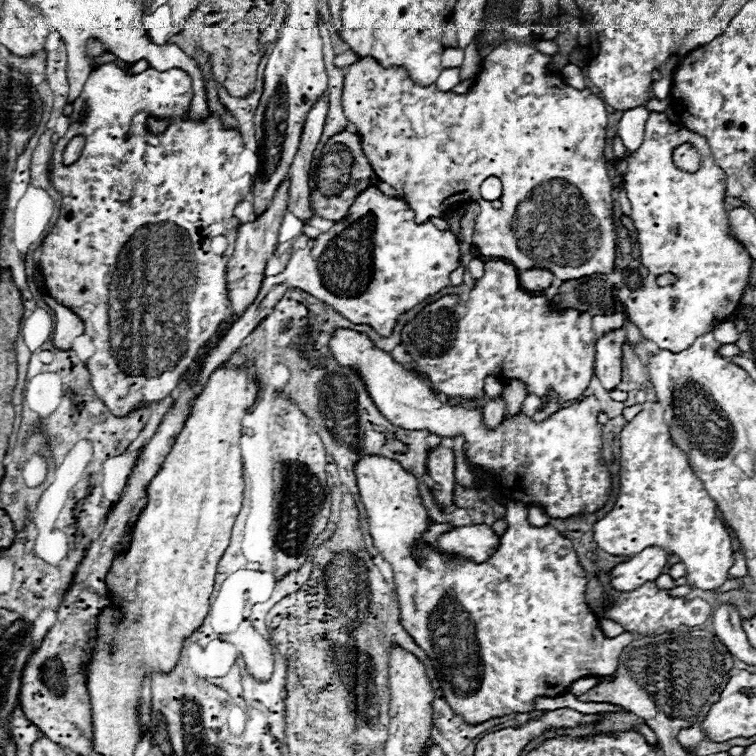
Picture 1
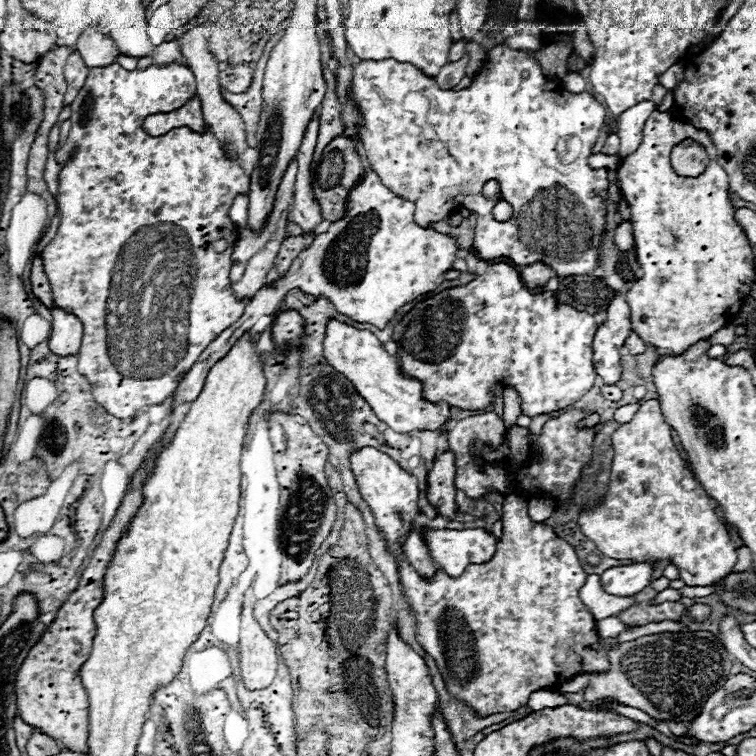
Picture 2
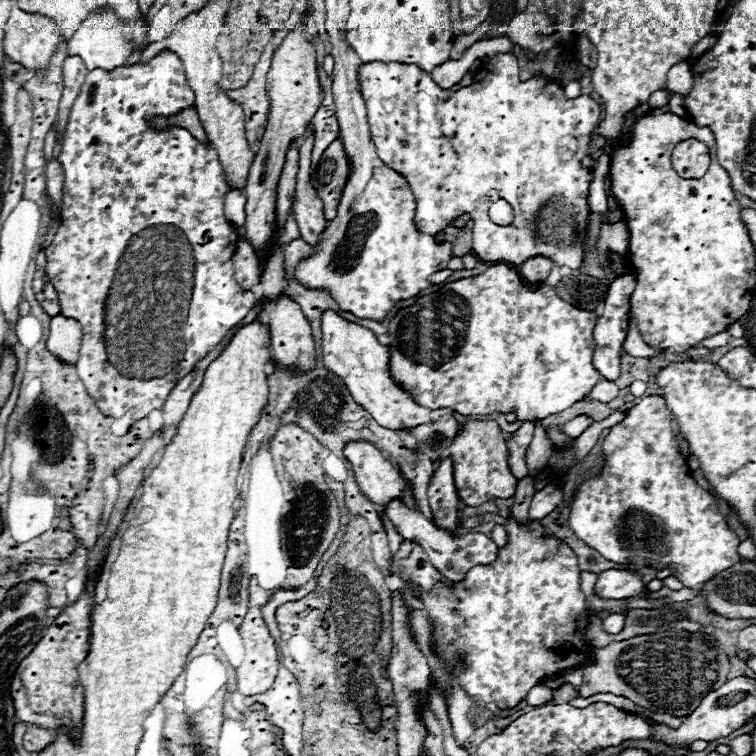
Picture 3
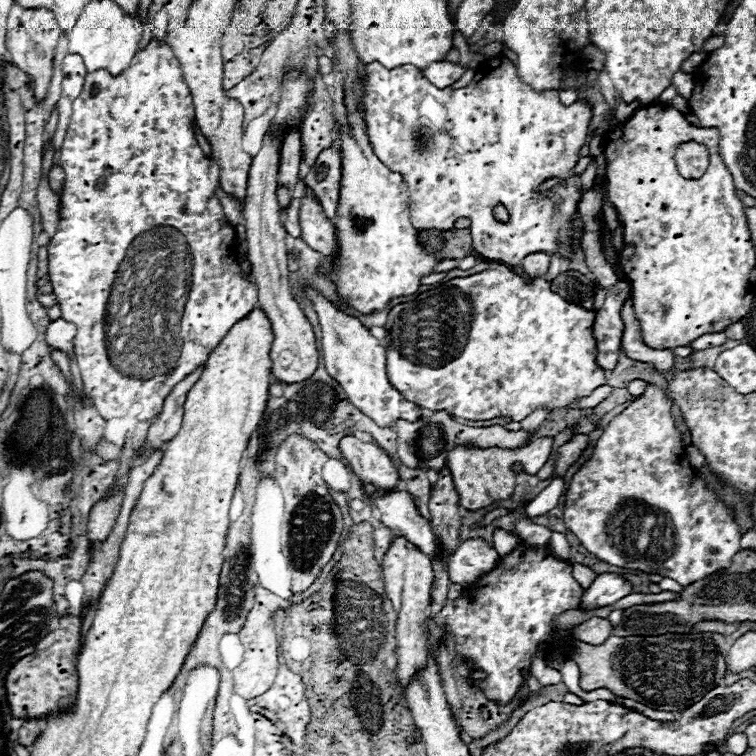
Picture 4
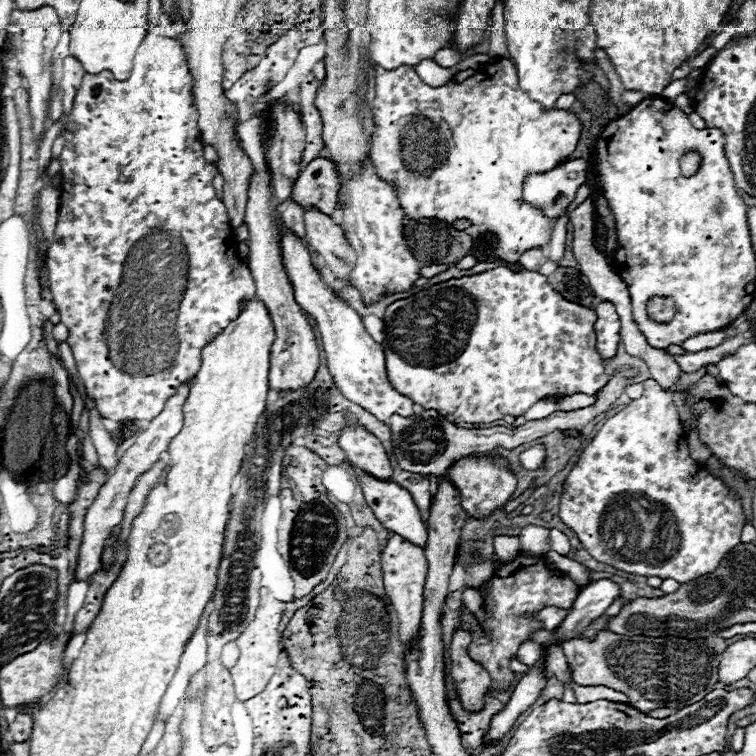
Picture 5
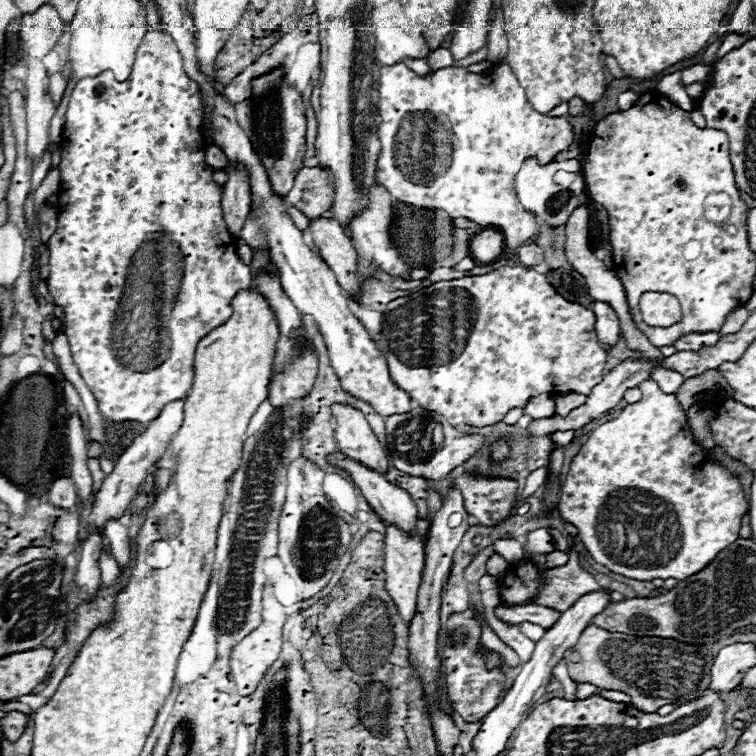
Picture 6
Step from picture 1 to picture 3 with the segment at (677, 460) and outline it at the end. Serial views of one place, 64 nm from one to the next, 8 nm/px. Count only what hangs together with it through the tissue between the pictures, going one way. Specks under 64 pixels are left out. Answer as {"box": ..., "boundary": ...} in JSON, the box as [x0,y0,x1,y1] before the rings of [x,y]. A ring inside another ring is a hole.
{"box":[568,394,738,588],"boundary":[[[652,394],[640,398],[628,410],[626,418],[610,428],[602,442],[602,454],[602,472],[590,480],[582,480],[570,504],[568,526],[584,544],[616,564],[636,564],[658,570],[670,568],[672,576],[686,588],[696,588],[738,562],[738,536],[724,520],[716,498],[692,478],[692,470],[678,448],[670,410],[662,396]]]}

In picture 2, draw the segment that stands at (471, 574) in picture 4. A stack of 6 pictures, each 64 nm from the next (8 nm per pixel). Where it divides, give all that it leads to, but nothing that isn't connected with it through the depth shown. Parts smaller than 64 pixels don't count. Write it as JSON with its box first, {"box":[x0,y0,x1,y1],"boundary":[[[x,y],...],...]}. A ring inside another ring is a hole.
{"box":[412,522,496,578],"boundary":[[[414,522],[412,532],[424,534],[430,558],[434,560],[434,564],[438,564],[452,578],[458,578],[464,572],[464,568],[470,564],[484,564],[484,562],[492,560],[492,556],[496,552],[496,538],[482,528],[446,530],[446,528],[430,528],[430,526],[422,526],[422,524]]]}

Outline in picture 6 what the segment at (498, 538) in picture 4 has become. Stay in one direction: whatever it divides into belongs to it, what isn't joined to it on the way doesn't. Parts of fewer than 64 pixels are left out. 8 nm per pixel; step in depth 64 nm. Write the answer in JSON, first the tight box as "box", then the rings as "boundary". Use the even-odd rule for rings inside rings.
{"box":[492,540,522,564],"boundary":[[[496,540],[492,546],[494,546],[494,552],[510,564],[522,558],[522,544],[518,540]]]}

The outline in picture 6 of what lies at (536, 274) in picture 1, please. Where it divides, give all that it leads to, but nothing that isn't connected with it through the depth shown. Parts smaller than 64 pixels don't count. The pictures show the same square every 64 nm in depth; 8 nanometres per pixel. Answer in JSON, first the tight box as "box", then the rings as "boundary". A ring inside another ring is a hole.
{"box":[518,244,544,266],"boundary":[[[524,244],[518,248],[518,260],[524,266],[536,266],[542,262],[542,258],[544,258],[544,254],[538,244]]]}

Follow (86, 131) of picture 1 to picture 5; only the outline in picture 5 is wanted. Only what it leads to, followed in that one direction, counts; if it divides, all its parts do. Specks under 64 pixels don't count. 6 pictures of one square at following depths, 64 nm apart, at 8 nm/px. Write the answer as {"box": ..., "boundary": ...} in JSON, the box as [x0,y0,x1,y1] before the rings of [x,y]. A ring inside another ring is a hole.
{"box":[48,32,256,422],"boundary":[[[148,32],[142,40],[134,68],[128,80],[116,80],[112,72],[100,72],[96,76],[84,76],[82,84],[74,96],[72,112],[68,114],[68,124],[64,130],[64,150],[60,154],[60,212],[54,236],[48,244],[48,282],[52,300],[60,310],[62,324],[68,328],[68,344],[76,358],[76,366],[80,378],[86,386],[88,396],[96,400],[96,406],[104,418],[110,420],[146,420],[150,422],[156,418],[166,400],[172,398],[182,384],[190,384],[200,368],[200,350],[208,344],[220,330],[224,330],[238,314],[240,314],[240,300],[254,298],[256,286],[250,276],[250,270],[244,262],[240,262],[234,230],[228,222],[224,204],[216,198],[216,190],[212,186],[212,178],[216,176],[218,168],[210,166],[204,160],[200,128],[198,128],[198,108],[194,104],[194,78],[190,76],[184,60],[184,52],[174,38],[160,36],[156,32]],[[158,236],[166,244],[142,244],[144,238]]]}

